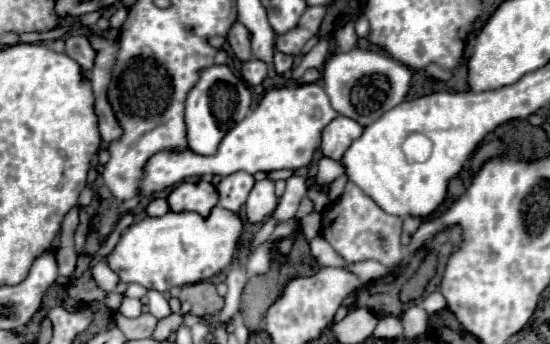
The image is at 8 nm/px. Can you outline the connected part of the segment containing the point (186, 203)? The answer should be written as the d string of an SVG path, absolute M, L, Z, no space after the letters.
M205 178L179 182L171 194L167 196L167 204L171 212L197 212L201 216L209 216L209 210L217 204L219 194L215 186Z

